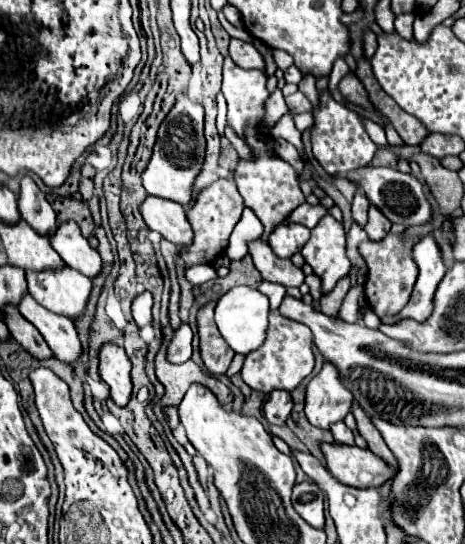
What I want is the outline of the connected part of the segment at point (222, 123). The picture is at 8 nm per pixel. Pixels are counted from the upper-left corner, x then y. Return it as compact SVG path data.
M219 92L216 96L217 117L216 126L220 136L224 136L224 130L227 125L227 104L224 96Z

